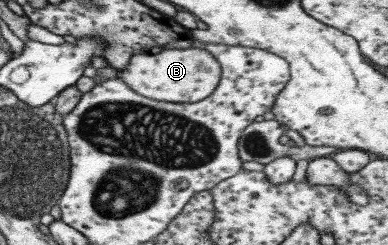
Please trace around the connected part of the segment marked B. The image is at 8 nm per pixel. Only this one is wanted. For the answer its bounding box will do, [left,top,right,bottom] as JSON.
[115,47,220,103]

